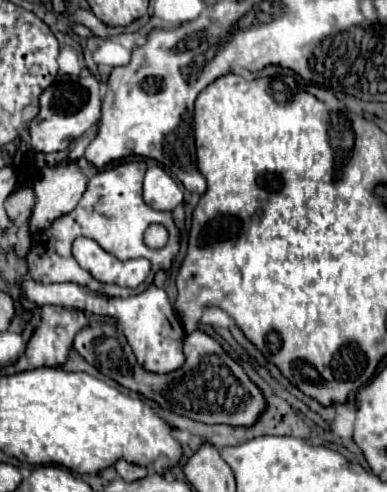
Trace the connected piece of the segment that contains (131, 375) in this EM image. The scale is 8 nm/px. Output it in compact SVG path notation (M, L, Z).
M91 324L75 336L75 350L93 364L99 372L113 378L127 390L133 390L161 408L171 410L179 416L187 416L205 424L231 424L231 426L251 426L257 416L265 410L265 400L259 388L243 374L239 366L223 352L221 344L203 332L187 334L183 344L185 364L179 370L167 374L155 374L145 370L133 356L131 350L121 350L121 336L115 326Z

